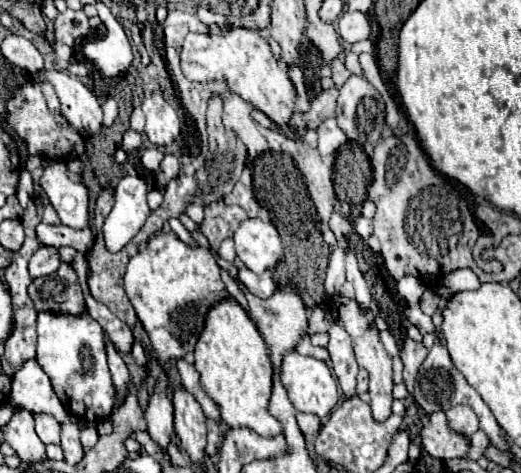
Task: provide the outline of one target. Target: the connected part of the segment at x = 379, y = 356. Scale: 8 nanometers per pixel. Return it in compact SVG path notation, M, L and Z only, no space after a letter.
M338 297L334 303L334 313L336 313L336 321L344 323L344 329L348 331L348 335L352 337L352 345L354 345L354 353L356 353L356 361L358 365L366 367L366 371L370 373L370 407L372 407L372 417L374 421L382 423L392 415L392 359L388 357L388 353L384 351L380 337L378 337L378 329L374 325L374 317L370 311L362 311L358 307L356 301L346 299L346 297Z

